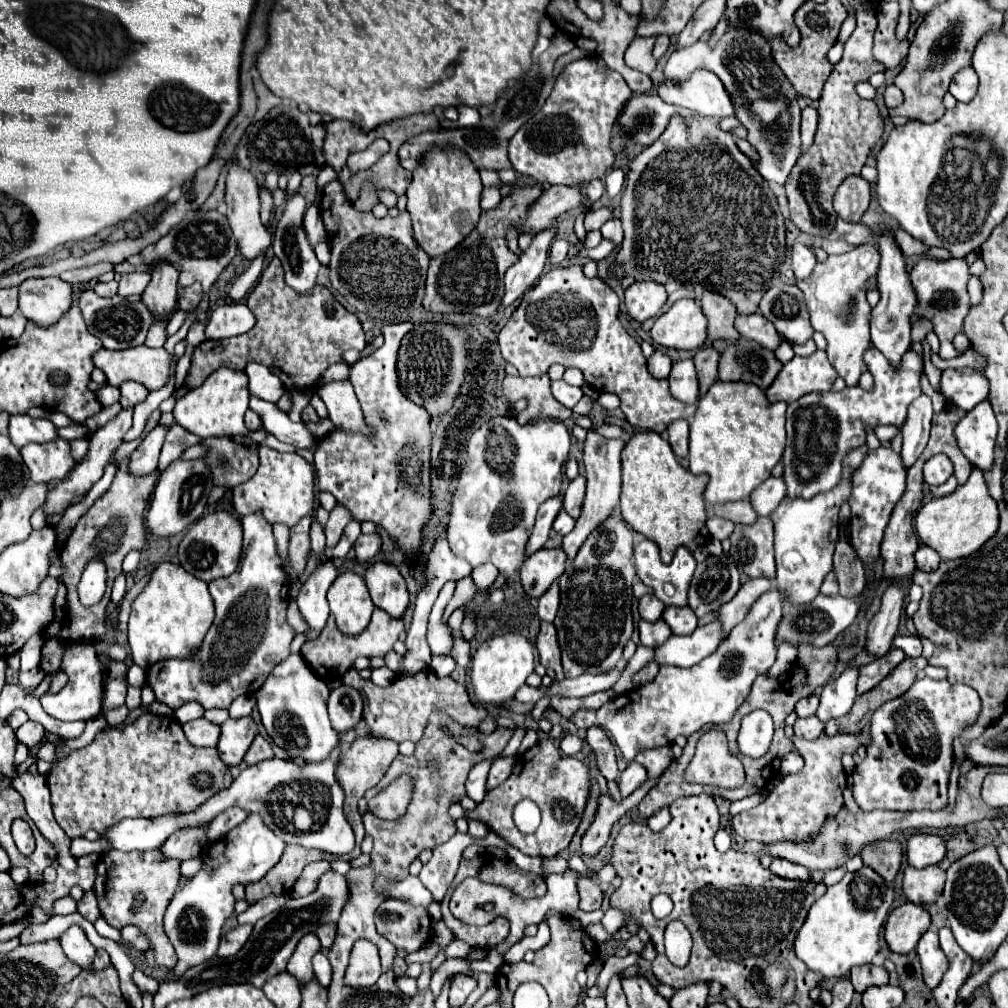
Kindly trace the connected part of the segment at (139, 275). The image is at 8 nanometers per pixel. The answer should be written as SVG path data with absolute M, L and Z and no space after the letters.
M134 271L134 273L122 275L118 295L122 295L122 297L142 295L144 289L148 287L148 283L150 283L150 273L146 273L146 271Z

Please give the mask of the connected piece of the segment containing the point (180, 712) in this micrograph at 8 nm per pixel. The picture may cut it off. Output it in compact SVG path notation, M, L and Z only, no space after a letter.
M186 703L184 707L180 707L180 709L174 711L174 717L176 717L180 723L198 719L198 717L202 717L202 715L204 715L204 709L202 709L198 703Z

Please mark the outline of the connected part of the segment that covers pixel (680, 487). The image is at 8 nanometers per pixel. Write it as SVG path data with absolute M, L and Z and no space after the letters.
M638 431L622 451L622 517L634 531L656 541L662 561L670 563L680 545L694 551L708 541L708 531L704 527L708 517L702 499L706 483L708 477L696 477L676 461L666 439L654 431Z

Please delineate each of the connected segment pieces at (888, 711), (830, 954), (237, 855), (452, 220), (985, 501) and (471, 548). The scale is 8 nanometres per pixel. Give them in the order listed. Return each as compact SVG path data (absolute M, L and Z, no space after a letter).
M918 679L904 695L880 705L870 719L870 743L866 757L854 767L854 799L864 811L940 811L948 803L948 779L954 763L954 737L970 729L980 715L980 697L968 685L952 685L946 679Z
M870 867L856 873L846 873L844 879L832 887L810 907L804 925L800 927L794 949L812 971L824 979L848 977L854 965L866 965L878 953L878 933L888 917L894 891Z
M248 815L240 827L234 827L224 839L208 843L200 855L200 871L182 883L174 893L166 913L164 913L164 931L170 943L176 949L178 963L172 969L174 977L180 979L184 971L194 965L200 965L216 955L220 945L220 935L226 919L234 913L234 885L248 885L260 881L280 859L286 843L276 837L260 819L260 815Z
M434 147L424 155L424 163L414 171L414 179L406 191L408 213L412 217L414 237L418 245L430 255L440 257L452 251L466 235L476 229L480 219L480 195L482 183L478 169L456 147Z
M974 467L970 479L964 485L960 485L952 495L930 499L928 503L924 503L922 509L916 513L914 521L916 521L916 533L924 545L938 551L942 559L958 559L978 551L996 533L998 507L988 493L982 471Z
M498 415L472 433L466 451L468 457L460 473L458 489L454 491L448 523L450 549L454 555L466 559L472 567L490 561L502 575L510 579L524 563L524 543L534 527L538 507L561 491L563 468L570 452L570 433L562 421L548 419L520 425L514 417Z

